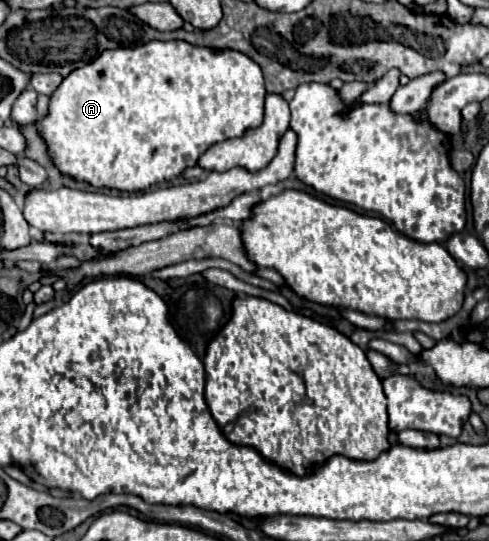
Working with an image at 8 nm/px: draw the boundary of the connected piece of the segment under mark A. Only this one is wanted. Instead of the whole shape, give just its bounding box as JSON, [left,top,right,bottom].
[41,42,265,192]

